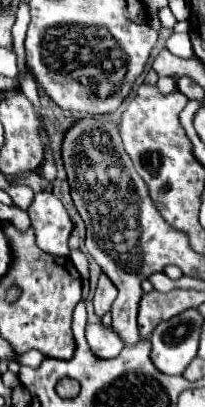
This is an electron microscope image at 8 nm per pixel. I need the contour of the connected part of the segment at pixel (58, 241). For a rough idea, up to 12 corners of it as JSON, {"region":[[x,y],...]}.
{"region":[[41,191],[29,207],[37,245],[69,257],[71,221],[63,203]]}

